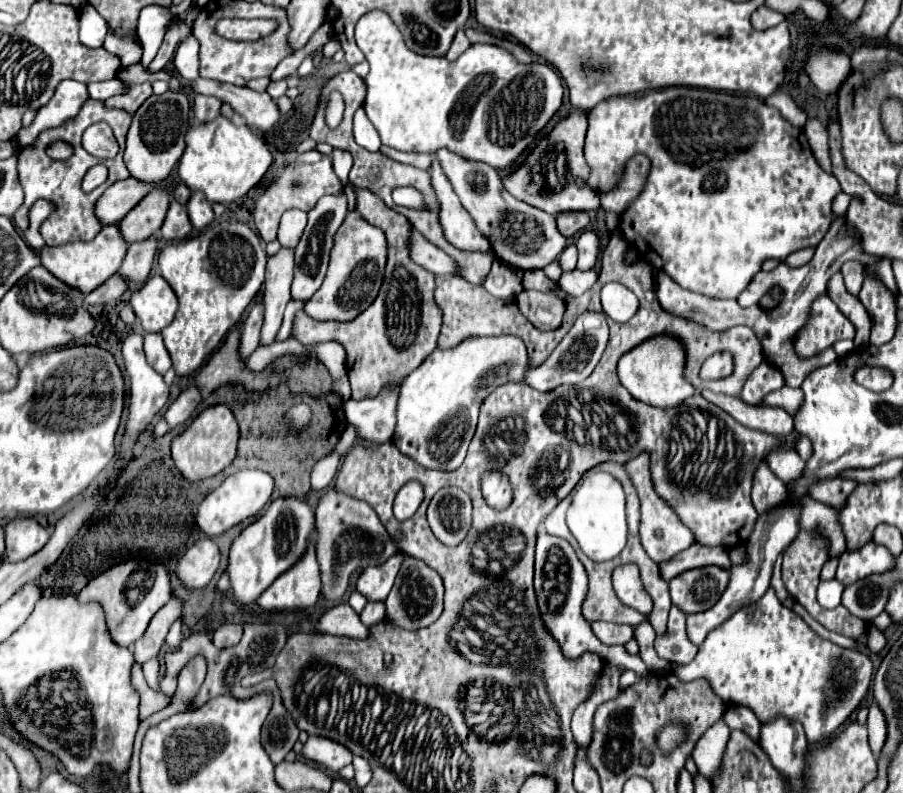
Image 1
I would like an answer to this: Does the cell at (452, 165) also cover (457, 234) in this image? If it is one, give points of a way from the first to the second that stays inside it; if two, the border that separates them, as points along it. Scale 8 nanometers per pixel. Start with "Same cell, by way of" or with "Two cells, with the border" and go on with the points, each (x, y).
Two cells, with the border (435, 156), (439, 160), (443, 173), (451, 182), (453, 191), (457, 194), (459, 201), (474, 219), (479, 233), (489, 240), (492, 254)

